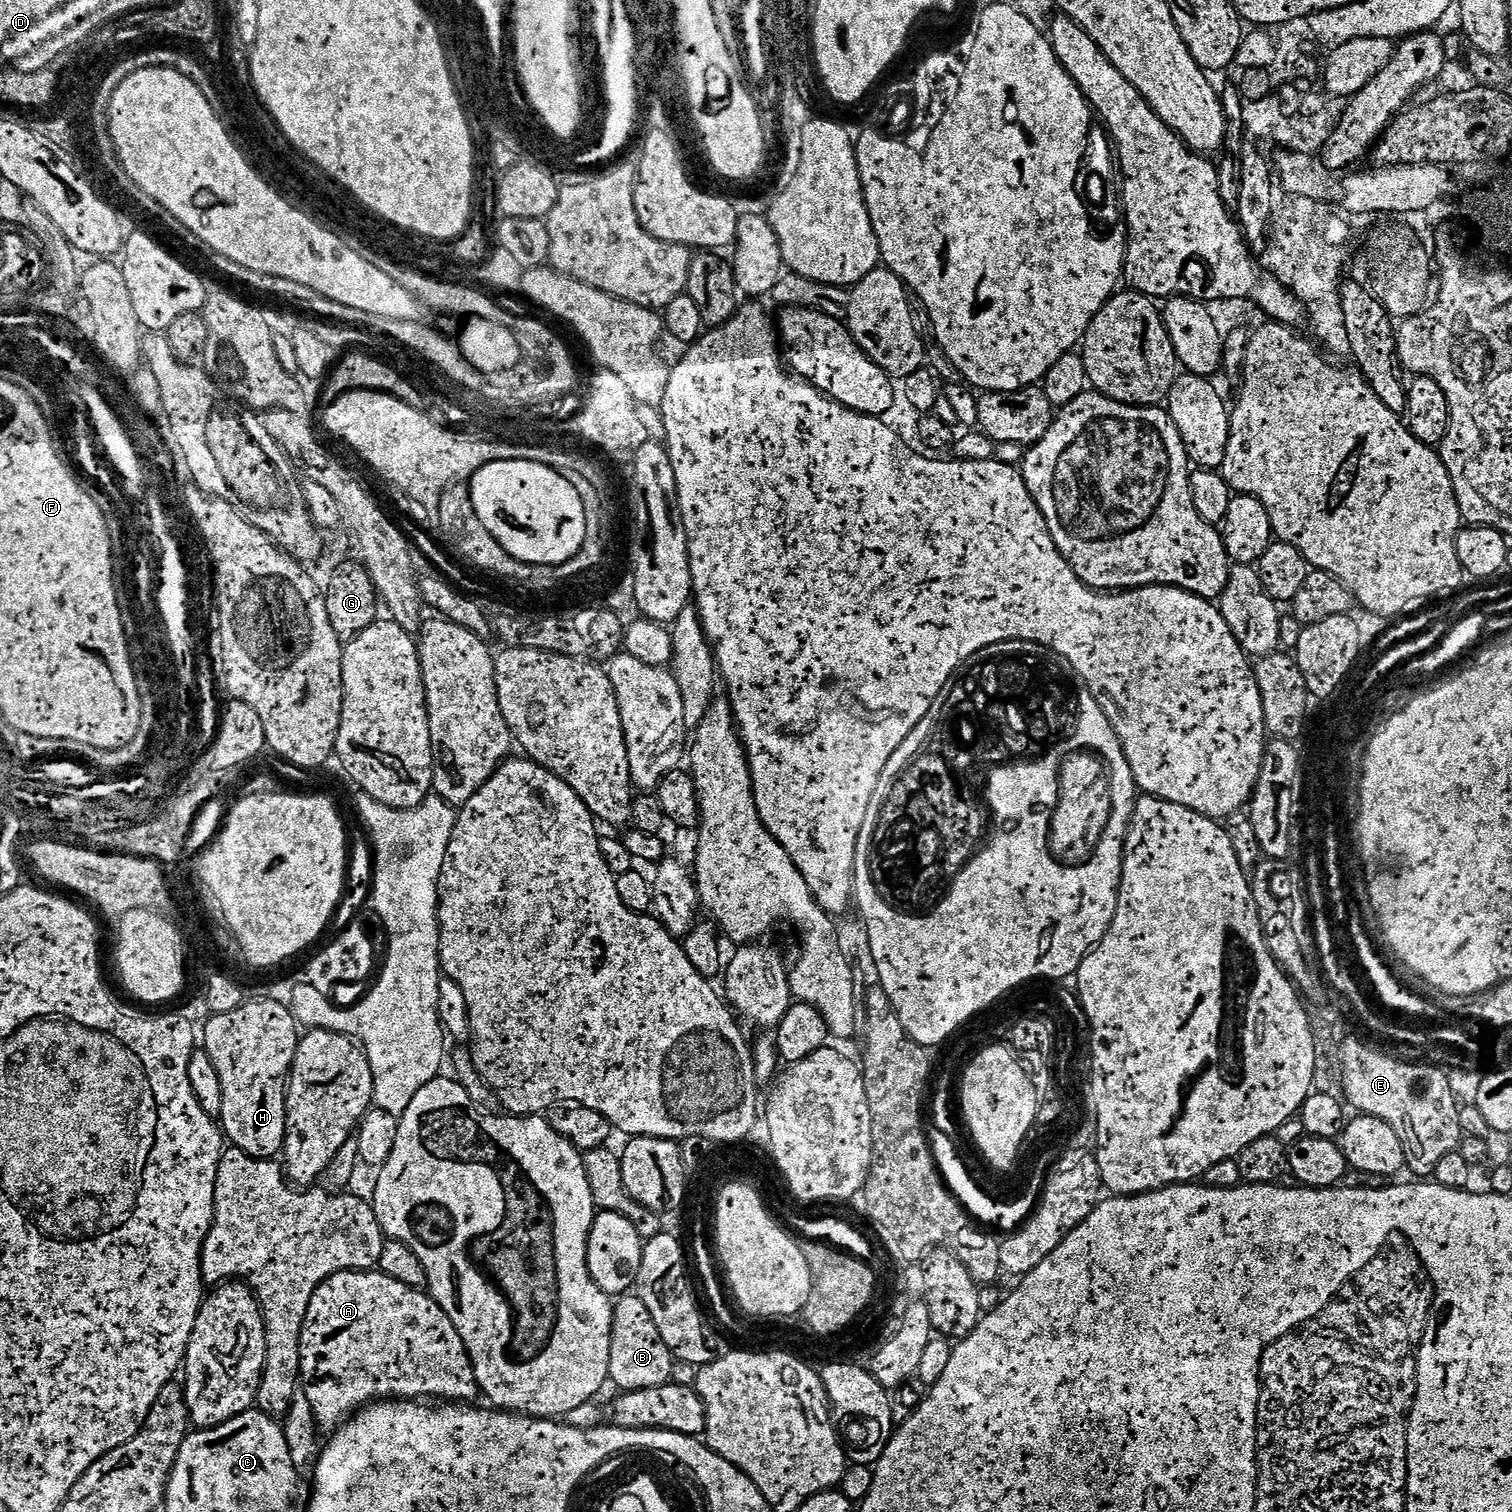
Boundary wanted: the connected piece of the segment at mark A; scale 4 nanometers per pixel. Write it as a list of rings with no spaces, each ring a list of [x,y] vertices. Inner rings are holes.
[[[337,1270],[328,1279],[323,1280],[316,1288],[316,1293],[310,1298],[310,1306],[306,1310],[306,1318],[300,1335],[300,1375],[302,1377],[302,1395],[308,1399],[312,1412],[316,1415],[317,1425],[321,1429],[335,1429],[349,1419],[365,1404],[377,1398],[432,1398],[428,1396],[444,1396],[450,1402],[472,1402],[478,1396],[478,1385],[474,1366],[454,1322],[442,1310],[442,1306],[432,1299],[427,1291],[419,1287],[404,1284],[393,1276],[388,1276],[379,1270]]]

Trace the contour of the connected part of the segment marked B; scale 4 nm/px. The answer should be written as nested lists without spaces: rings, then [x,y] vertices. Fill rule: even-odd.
[[[639,1294],[621,1295],[615,1301],[612,1310],[608,1367],[611,1383],[613,1385],[616,1383],[620,1390],[656,1388],[657,1385],[673,1379],[672,1363],[674,1363],[673,1354],[666,1346],[666,1342],[662,1342],[662,1334],[658,1334],[658,1326],[654,1326],[654,1318],[650,1318],[650,1310],[646,1310],[646,1302],[642,1302]]]

